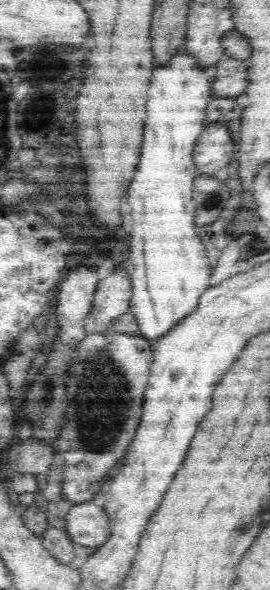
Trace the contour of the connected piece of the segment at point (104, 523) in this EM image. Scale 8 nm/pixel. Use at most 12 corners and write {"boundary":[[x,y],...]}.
{"boundary":[[100,501],[72,505],[66,534],[93,550],[106,544],[110,519]]}

